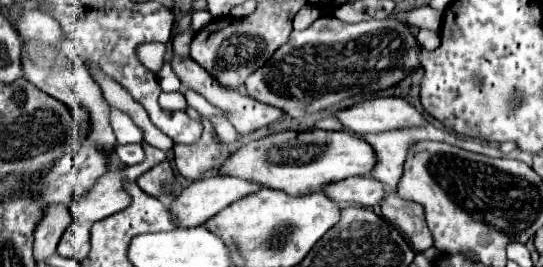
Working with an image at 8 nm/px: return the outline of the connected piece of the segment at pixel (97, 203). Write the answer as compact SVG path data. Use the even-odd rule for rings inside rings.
M142 143L142 147L144 147L144 151L146 151L146 159L144 159L140 165L124 167L124 169L114 169L114 171L104 173L104 175L96 181L96 185L88 191L88 195L86 195L86 197L80 197L78 201L74 201L74 205L72 205L72 209L70 209L70 211L72 211L72 219L74 219L74 221L88 221L88 223L96 223L96 221L100 221L100 219L106 219L106 217L110 217L110 215L114 215L114 213L118 213L118 211L126 209L126 207L132 203L132 197L126 193L124 183L126 183L126 181L134 183L134 181L136 181L140 175L144 175L148 169L152 169L154 165L158 165L158 163L162 163L162 161L166 161L166 159L168 159L164 151L160 151L160 149L156 149L156 147L148 145L148 143Z

